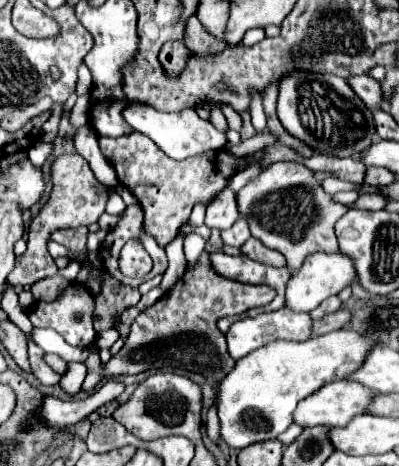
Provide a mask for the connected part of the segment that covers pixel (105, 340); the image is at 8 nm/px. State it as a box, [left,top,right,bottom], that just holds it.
[96,327,120,348]

